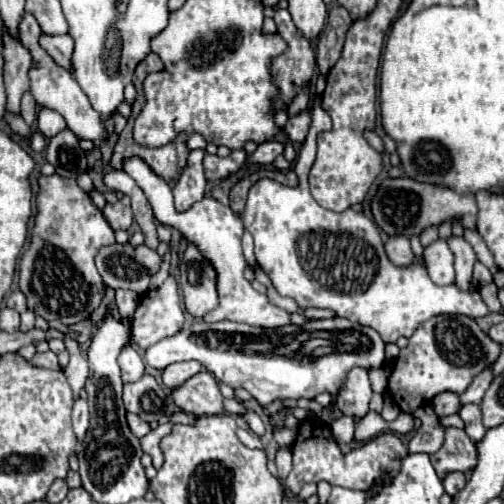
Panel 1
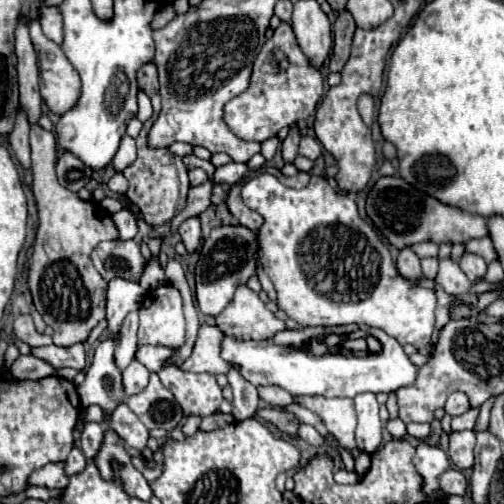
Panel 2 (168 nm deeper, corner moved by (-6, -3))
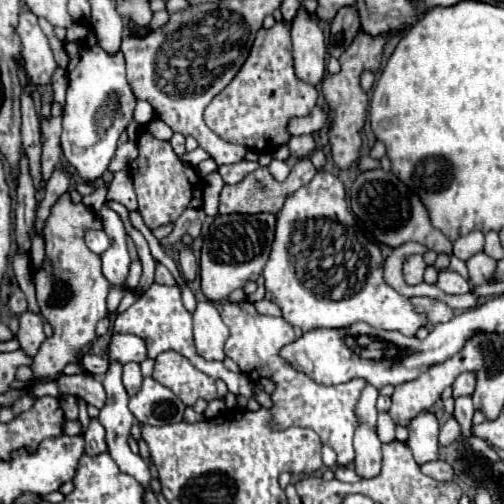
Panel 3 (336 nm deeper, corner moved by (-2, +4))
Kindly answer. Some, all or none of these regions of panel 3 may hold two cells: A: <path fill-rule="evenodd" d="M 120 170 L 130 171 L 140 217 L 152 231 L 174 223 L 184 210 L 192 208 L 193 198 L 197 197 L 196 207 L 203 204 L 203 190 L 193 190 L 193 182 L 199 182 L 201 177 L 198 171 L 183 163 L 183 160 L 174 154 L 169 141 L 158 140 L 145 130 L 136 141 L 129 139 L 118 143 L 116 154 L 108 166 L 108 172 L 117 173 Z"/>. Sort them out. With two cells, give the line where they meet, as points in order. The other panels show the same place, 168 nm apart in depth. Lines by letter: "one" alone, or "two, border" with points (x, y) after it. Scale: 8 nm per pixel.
A: two, border (136, 140), (137, 155), (129, 169)

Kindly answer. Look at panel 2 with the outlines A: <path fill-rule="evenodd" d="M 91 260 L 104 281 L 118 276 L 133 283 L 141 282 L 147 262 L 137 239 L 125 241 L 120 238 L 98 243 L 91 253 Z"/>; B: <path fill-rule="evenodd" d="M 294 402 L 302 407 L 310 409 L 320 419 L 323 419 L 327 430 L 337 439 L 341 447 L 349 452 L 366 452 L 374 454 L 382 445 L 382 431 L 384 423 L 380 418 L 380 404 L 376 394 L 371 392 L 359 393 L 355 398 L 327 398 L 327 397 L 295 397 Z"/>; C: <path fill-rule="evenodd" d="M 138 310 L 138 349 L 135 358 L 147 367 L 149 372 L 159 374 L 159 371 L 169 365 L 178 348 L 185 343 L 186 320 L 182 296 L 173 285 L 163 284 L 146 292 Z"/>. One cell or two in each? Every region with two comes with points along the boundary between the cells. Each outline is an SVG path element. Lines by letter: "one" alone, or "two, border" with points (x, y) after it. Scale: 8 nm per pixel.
A: one
B: two, border (354, 398), (353, 406), (357, 421), (353, 434), (356, 450)
C: two, border (138, 346), (158, 344), (177, 349)

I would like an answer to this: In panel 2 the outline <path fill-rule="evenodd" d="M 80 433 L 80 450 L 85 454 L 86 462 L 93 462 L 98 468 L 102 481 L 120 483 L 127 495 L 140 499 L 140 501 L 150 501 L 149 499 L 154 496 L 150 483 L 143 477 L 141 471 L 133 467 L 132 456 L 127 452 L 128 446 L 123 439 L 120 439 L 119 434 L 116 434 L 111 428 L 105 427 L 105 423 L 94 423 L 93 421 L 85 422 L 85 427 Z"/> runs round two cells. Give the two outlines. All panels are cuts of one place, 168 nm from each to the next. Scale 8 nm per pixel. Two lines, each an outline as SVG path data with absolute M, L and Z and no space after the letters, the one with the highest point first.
M85 422L85 427L80 432L79 441L81 441L80 450L85 454L86 462L92 462L97 455L97 450L103 442L104 430L105 423Z
M105 427L103 442L92 462L98 468L102 481L120 483L127 495L149 502L154 496L150 483L141 471L133 467L132 456L127 449L128 446L120 439L119 434Z

